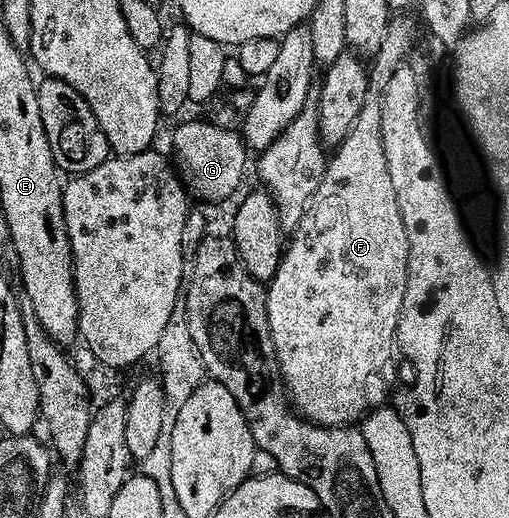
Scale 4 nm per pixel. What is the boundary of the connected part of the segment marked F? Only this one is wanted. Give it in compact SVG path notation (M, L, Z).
M371 96L367 104L363 104L363 112L359 112L359 120L355 120L352 132L347 140L342 142L337 154L332 155L328 163L325 178L317 189L317 197L313 199L305 219L297 227L288 243L285 258L281 262L275 280L268 283L267 297L269 300L269 323L271 336L277 353L276 365L281 366L285 373L283 384L287 389L291 405L300 417L315 426L326 426L329 430L353 428L369 417L374 410L380 410L393 394L393 385L397 382L397 358L399 362L399 347L397 345L397 329L403 312L403 300L407 296L407 280L409 279L409 237L403 224L403 216L399 208L399 200L395 196L395 184L391 184L391 168L387 168L387 152L383 144L383 108L382 99Z

